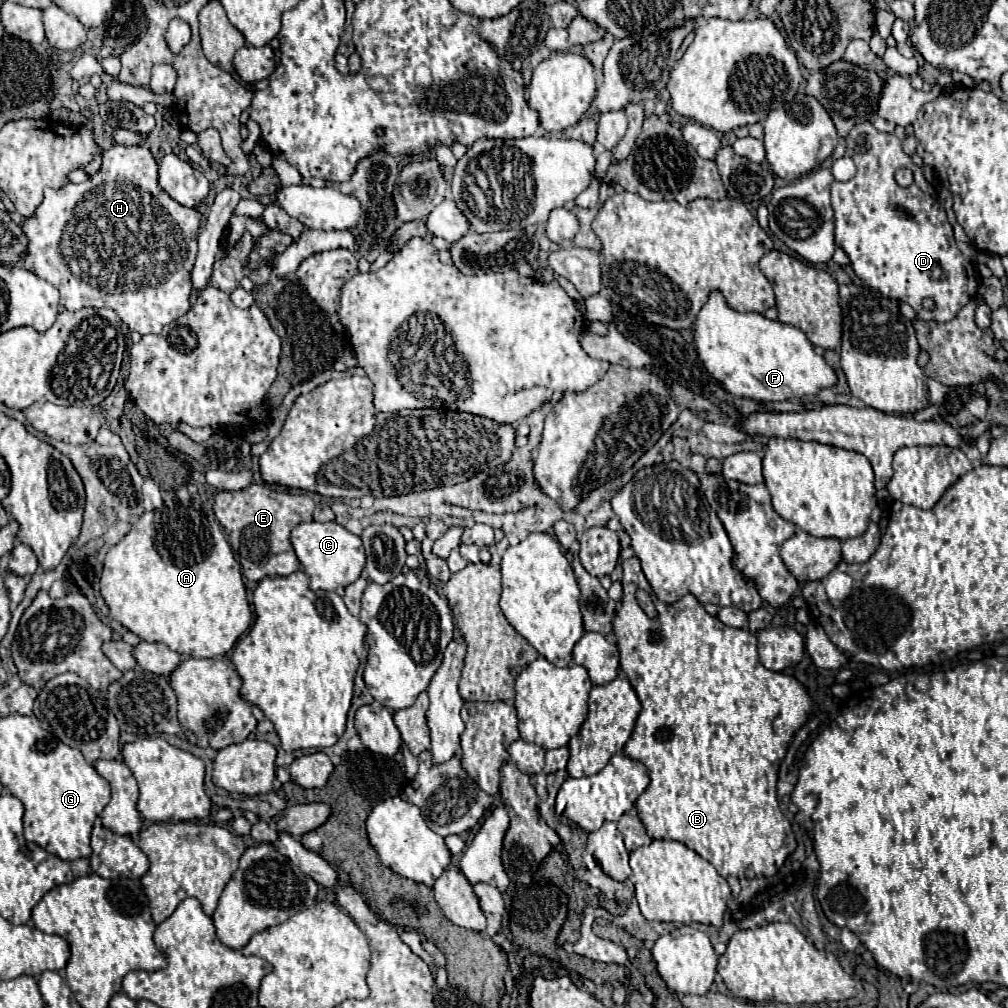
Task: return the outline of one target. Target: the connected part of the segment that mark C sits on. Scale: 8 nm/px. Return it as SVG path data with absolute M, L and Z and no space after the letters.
M299 523L291 531L291 545L295 549L295 555L299 563L303 565L303 571L309 575L311 583L309 587L313 591L339 591L341 587L351 585L365 567L365 551L361 545L361 539L353 533L349 533L339 523Z

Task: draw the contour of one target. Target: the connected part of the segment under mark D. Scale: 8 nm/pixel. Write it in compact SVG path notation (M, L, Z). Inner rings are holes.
M869 121L855 125L847 137L847 157L855 161L857 175L847 181L831 183L831 203L835 211L835 243L847 253L851 259L853 271L859 279L863 279L871 289L881 291L889 299L897 299L909 303L917 311L917 319L923 321L951 321L961 307L965 307L979 289L979 273L977 269L963 259L961 251L955 245L953 227L947 219L943 205L937 199L935 189L925 181L921 169L913 163L909 155L903 153L901 141L893 133L877 131ZM865 135L865 151L855 151L857 139ZM907 167L913 171L913 183L909 187L901 187L895 181L897 169ZM931 297L935 301L935 309L923 309L921 301Z

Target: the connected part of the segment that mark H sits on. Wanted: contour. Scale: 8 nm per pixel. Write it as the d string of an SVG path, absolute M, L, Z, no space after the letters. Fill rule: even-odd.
M115 145L103 153L103 165L89 181L79 185L69 183L61 189L45 189L45 199L37 207L35 217L23 221L29 247L21 265L57 287L65 309L109 307L131 331L151 335L185 315L191 307L191 269L197 255L199 227L199 209L175 203L159 187L157 161L149 149Z

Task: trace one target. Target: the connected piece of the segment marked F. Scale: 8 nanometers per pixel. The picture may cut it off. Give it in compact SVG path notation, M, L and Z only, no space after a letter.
M711 291L707 303L695 317L695 327L691 327L691 331L697 355L703 361L707 373L717 379L717 383L731 395L749 397L755 401L803 399L803 395L815 395L819 389L833 387L837 383L835 371L825 363L821 355L815 353L813 345L801 329L785 325L781 321L771 321L759 313L739 313L725 303L721 291Z

